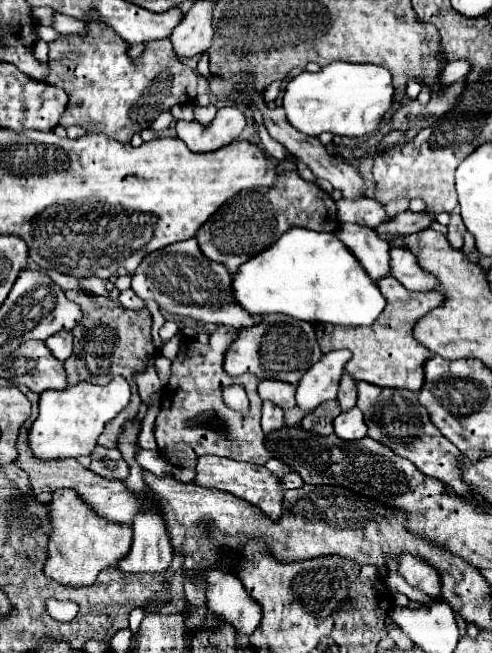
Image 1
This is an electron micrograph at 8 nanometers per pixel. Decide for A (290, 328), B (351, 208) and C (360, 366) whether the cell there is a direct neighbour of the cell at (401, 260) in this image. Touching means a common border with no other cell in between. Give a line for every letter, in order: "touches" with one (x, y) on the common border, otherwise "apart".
A: apart
B: apart
C: touches (408, 289)

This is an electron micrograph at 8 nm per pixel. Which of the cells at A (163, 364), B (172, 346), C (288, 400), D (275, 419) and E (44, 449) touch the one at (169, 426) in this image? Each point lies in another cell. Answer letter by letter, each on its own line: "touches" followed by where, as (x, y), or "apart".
A: touches (169, 374)
B: touches (177, 352)
C: touches (257, 391)
D: touches (261, 418)
E: apart

